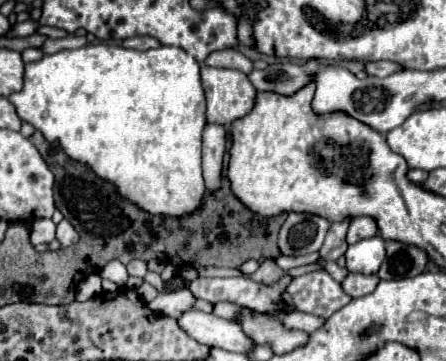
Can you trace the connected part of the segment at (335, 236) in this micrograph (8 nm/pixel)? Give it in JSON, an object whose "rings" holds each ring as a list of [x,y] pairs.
{"rings":[[[347,217],[347,219],[331,225],[331,231],[327,233],[325,243],[323,243],[321,251],[319,251],[321,253],[321,259],[325,259],[325,261],[337,261],[347,251],[345,235],[347,235],[349,223],[351,223],[351,217]]]}

